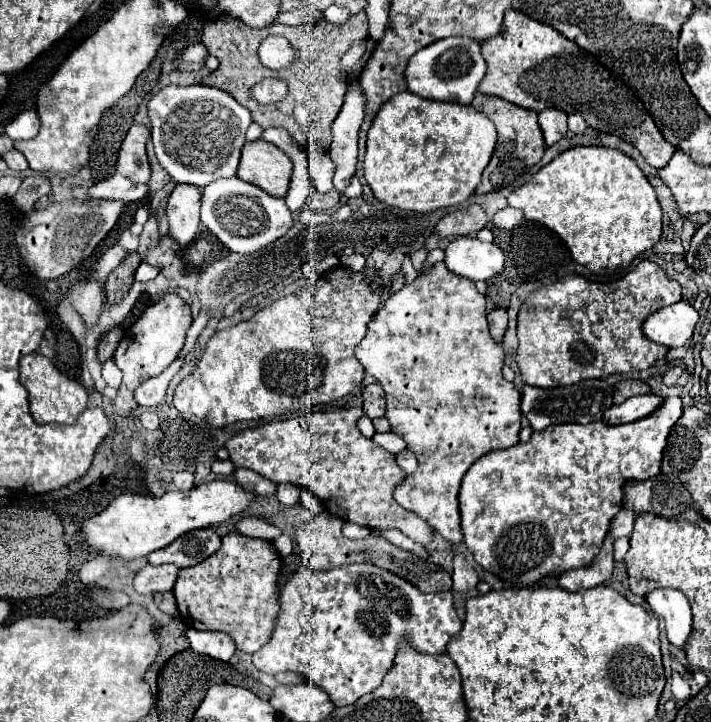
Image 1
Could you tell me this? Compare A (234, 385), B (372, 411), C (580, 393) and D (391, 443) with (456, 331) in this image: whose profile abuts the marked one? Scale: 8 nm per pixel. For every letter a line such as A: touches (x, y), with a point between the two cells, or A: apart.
A: touches (361, 340)
B: touches (385, 396)
C: touches (519, 404)
D: touches (399, 436)

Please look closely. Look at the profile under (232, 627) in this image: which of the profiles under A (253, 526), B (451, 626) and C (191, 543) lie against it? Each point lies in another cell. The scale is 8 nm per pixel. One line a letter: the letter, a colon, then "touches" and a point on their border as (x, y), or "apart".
A: touches (255, 537)
B: touches (274, 625)
C: touches (205, 558)

